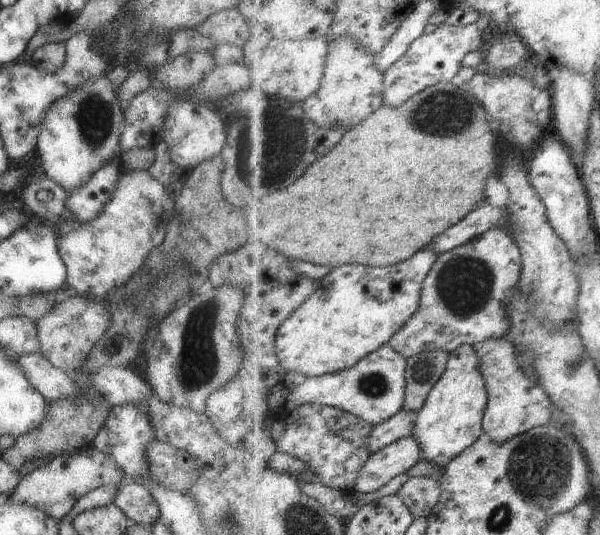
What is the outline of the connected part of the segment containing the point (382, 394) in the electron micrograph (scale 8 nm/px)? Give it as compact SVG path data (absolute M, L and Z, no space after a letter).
M384 345L353 367L340 372L312 378L300 373L284 371L281 381L270 390L268 403L272 416L280 419L298 406L320 403L355 414L373 427L381 425L404 409L407 366L405 356L394 350L393 346Z

